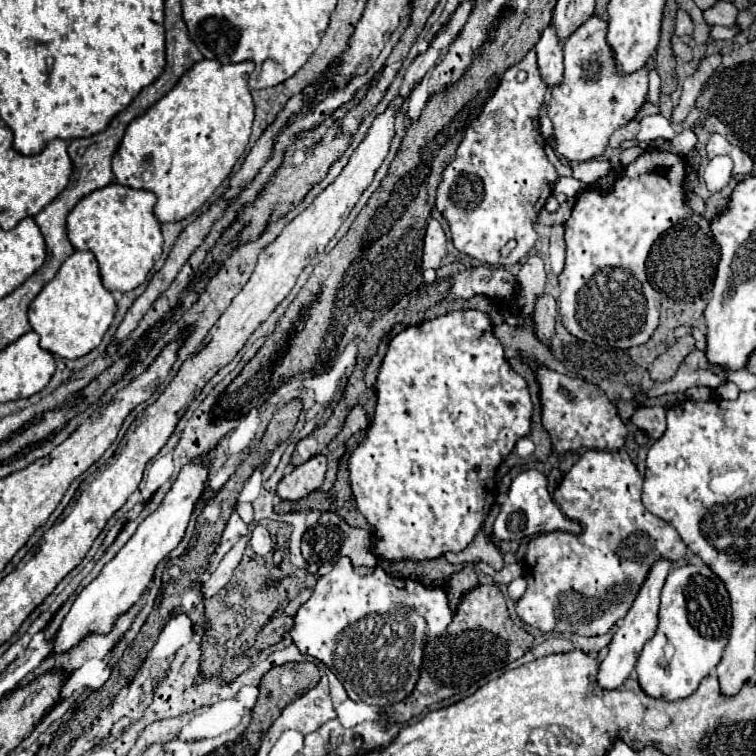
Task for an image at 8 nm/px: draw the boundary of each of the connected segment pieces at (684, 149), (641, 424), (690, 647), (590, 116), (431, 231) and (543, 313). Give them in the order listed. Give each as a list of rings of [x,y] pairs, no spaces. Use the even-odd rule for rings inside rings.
[[[689,127],[689,129],[683,129],[681,133],[677,133],[675,139],[665,143],[663,149],[677,153],[677,155],[687,155],[695,145],[697,145],[697,133],[693,127]]]
[[[655,405],[655,407],[639,407],[633,417],[631,417],[631,423],[645,431],[645,435],[653,437],[653,439],[659,439],[663,433],[665,433],[665,409]]]
[[[693,563],[673,569],[661,591],[659,625],[635,663],[643,691],[657,699],[677,701],[689,697],[703,677],[711,675],[723,657],[731,633],[731,605],[723,581],[709,569]],[[665,637],[665,639],[657,639]]]
[[[591,15],[565,39],[563,51],[563,79],[553,87],[553,99],[547,105],[549,119],[555,127],[557,153],[571,163],[591,161],[605,153],[613,131],[627,125],[645,103],[649,69],[643,67],[643,71],[631,75],[619,75],[619,71],[615,71],[615,55],[611,55],[611,47],[607,47],[607,21],[597,15]]]
[[[429,217],[427,233],[425,233],[425,249],[423,249],[423,267],[439,269],[445,255],[447,255],[445,231],[435,217]]]
[[[541,295],[535,301],[535,333],[537,337],[549,345],[551,333],[555,333],[555,315],[557,315],[557,303],[551,295]]]

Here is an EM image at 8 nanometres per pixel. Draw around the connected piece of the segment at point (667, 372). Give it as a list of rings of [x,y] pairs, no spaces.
[[[683,335],[675,341],[675,345],[671,345],[663,355],[659,355],[655,361],[653,361],[653,367],[651,367],[651,379],[653,381],[669,381],[681,361],[695,349],[695,339],[691,335]]]

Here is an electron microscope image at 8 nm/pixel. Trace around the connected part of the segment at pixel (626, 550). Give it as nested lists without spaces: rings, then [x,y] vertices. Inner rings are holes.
[[[589,449],[571,467],[571,471],[563,475],[563,481],[553,491],[553,499],[567,519],[579,523],[579,531],[551,531],[541,533],[529,541],[529,551],[525,559],[525,575],[529,581],[525,595],[517,601],[517,615],[527,625],[541,631],[577,633],[585,637],[605,635],[631,609],[643,581],[647,579],[647,571],[651,571],[651,563],[655,563],[655,559],[667,559],[671,563],[687,559],[687,545],[681,541],[677,531],[643,507],[641,487],[643,477],[625,449],[613,453]],[[613,585],[625,585],[617,587],[617,601],[609,601],[605,597],[609,591],[615,589]]]

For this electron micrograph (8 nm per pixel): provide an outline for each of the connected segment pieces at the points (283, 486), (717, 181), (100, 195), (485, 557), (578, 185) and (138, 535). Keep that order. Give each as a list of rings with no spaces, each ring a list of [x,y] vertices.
[[[315,455],[309,461],[293,467],[291,473],[287,473],[279,481],[277,495],[281,499],[289,499],[289,501],[301,499],[307,493],[321,487],[323,479],[325,479],[325,471],[327,471],[327,457],[325,455]]]
[[[725,155],[713,157],[713,159],[707,163],[705,173],[703,173],[703,179],[705,179],[707,189],[709,189],[711,193],[721,191],[721,189],[731,181],[731,169],[733,169],[731,157],[725,157]]]
[[[111,183],[83,197],[69,213],[69,241],[77,251],[91,251],[97,257],[103,285],[109,291],[125,293],[139,287],[161,257],[163,235],[161,223],[153,215],[155,201],[151,191]]]
[[[479,531],[475,535],[475,539],[459,553],[445,553],[445,559],[449,563],[477,563],[477,561],[487,561],[493,569],[501,569],[503,567],[503,557],[499,553],[497,547],[489,545],[487,543],[487,537],[485,537],[485,531]]]
[[[559,177],[557,183],[555,183],[555,187],[553,187],[553,191],[555,191],[555,193],[565,193],[565,195],[569,197],[569,201],[573,203],[573,201],[577,199],[577,195],[579,195],[581,191],[585,191],[587,187],[589,187],[587,183],[577,181],[577,179],[573,179],[573,177]]]
[[[199,457],[181,469],[179,477],[175,479],[171,491],[167,493],[167,497],[163,499],[159,509],[139,525],[139,529],[135,531],[131,541],[101,569],[97,579],[91,581],[79,593],[71,611],[67,613],[67,617],[63,619],[59,631],[55,633],[55,637],[51,641],[53,653],[71,651],[79,641],[83,641],[91,633],[97,633],[97,635],[109,633],[113,629],[117,617],[127,613],[137,603],[137,599],[149,587],[153,573],[155,573],[155,567],[183,539],[191,511],[203,493],[205,481],[207,481],[207,457]]]

